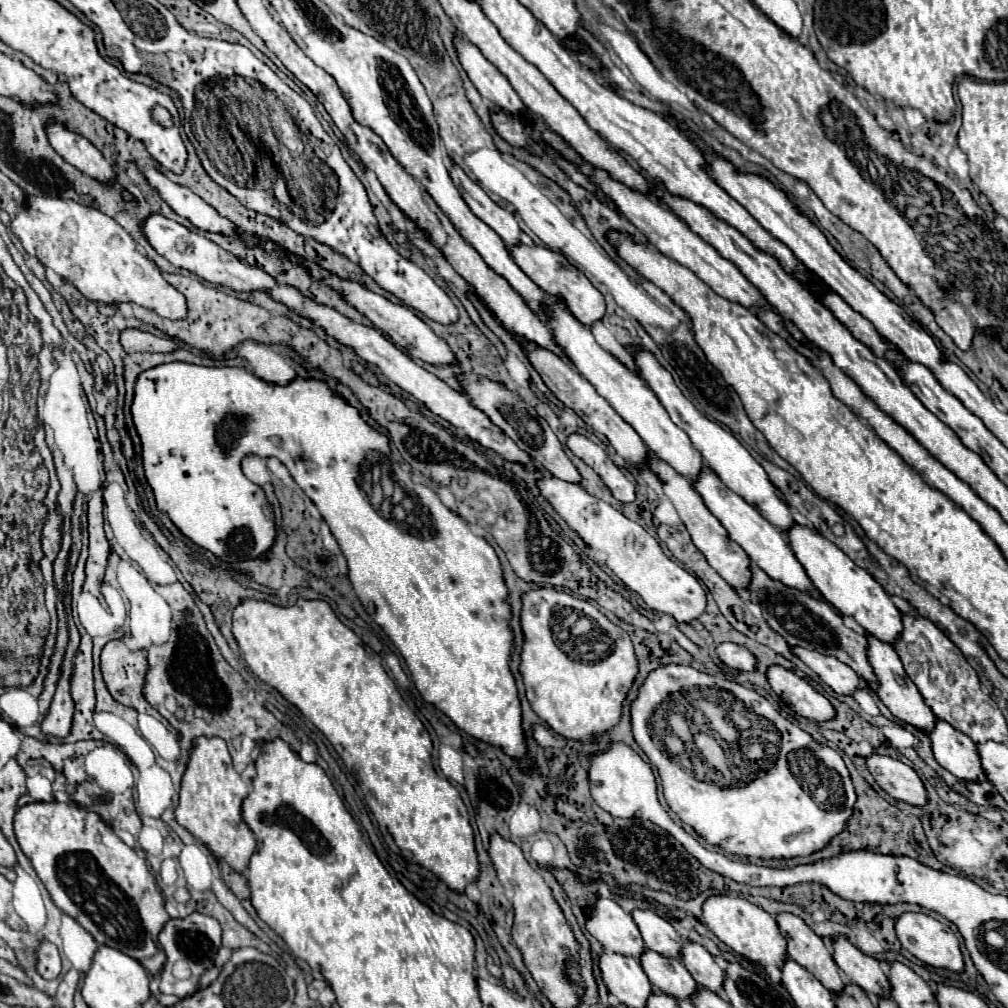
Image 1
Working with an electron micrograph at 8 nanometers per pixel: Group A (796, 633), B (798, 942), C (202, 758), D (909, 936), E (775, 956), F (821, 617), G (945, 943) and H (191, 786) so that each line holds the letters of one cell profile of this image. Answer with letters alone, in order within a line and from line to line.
A F
B
C H
D G
E

